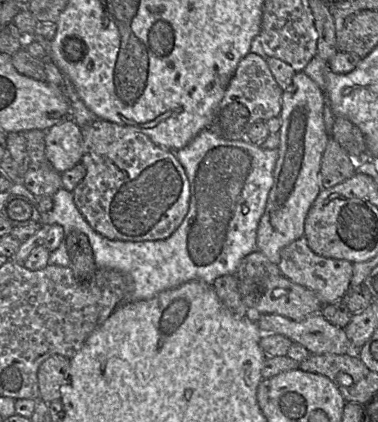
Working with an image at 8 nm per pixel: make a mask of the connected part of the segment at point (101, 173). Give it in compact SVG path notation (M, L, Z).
M97 119L91 124L81 127L81 134L83 139L83 156L81 159L81 164L83 164L86 168L86 175L84 179L72 191L72 194L76 207L79 209L90 226L96 232L110 240L142 242L163 240L170 237L181 225L185 216L187 215L190 201L190 183L185 169L177 159L175 152L155 144L139 128L123 126L102 119Z

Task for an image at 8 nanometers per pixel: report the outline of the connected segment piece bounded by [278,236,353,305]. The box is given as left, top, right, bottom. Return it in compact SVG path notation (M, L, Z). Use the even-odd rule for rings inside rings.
M304 236L280 251L278 267L282 275L290 281L313 291L323 305L342 301L349 291L353 274L352 262L344 259L328 258L314 253Z

